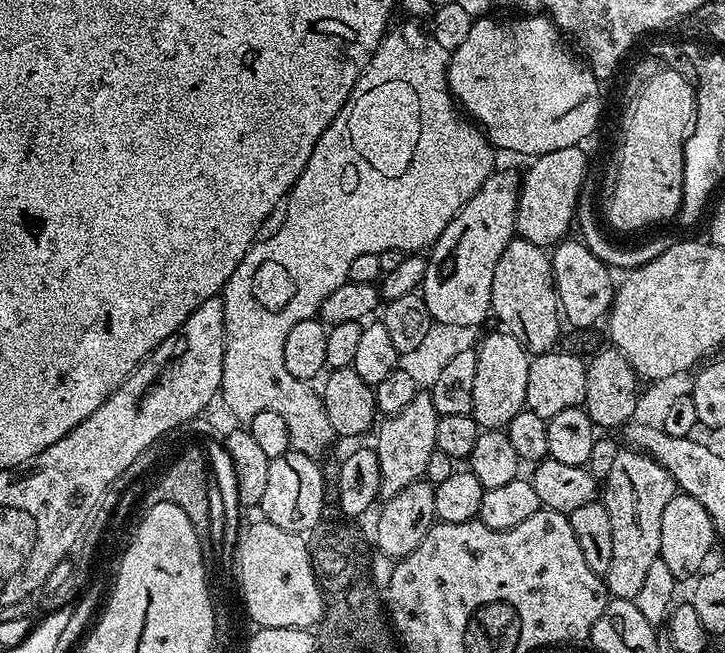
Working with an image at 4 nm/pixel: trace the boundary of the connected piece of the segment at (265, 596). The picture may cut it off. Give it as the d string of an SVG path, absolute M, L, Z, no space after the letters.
M257 519L257 524L249 523L248 535L244 536L240 547L241 577L244 579L245 596L251 611L247 619L253 625L264 621L264 628L306 628L315 629L324 618L324 594L316 582L312 569L312 559L308 553L308 540L299 532L282 530L266 519Z

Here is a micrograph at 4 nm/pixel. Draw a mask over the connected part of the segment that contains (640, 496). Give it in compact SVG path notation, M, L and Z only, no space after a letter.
M621 450L618 458L614 458L614 466L610 466L610 474L602 478L602 502L610 513L610 527L613 534L610 570L604 575L604 584L608 595L613 600L635 600L638 590L646 583L646 573L650 565L660 558L662 546L662 510L666 510L666 502L675 496L678 489L675 480L657 460L647 452Z

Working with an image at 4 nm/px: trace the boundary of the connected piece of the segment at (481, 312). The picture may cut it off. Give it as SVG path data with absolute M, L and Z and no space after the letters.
M519 171L491 172L474 198L462 206L460 213L432 245L427 257L428 269L424 275L422 295L426 310L430 310L435 323L479 329L483 320L490 316L494 266L498 266L502 250L506 250L508 243L517 235L516 211L521 183Z

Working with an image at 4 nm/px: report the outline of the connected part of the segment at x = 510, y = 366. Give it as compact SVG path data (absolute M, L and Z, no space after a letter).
M507 330L492 332L475 349L478 370L474 374L474 406L471 416L484 430L504 430L526 408L526 374L530 353Z

